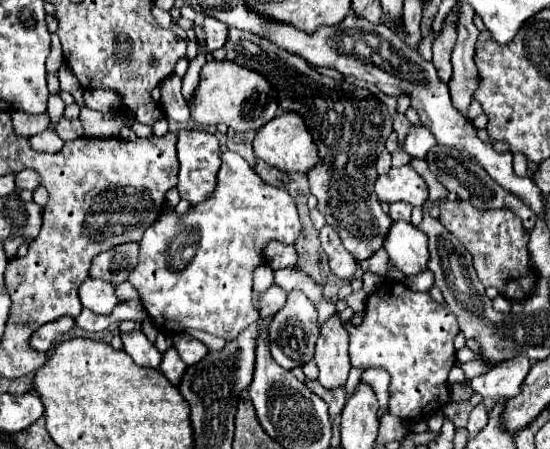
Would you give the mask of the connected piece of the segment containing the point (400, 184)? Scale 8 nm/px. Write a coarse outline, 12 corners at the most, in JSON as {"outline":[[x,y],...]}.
{"outline":[[393,166],[375,180],[379,202],[423,206],[425,180],[411,166]]}

